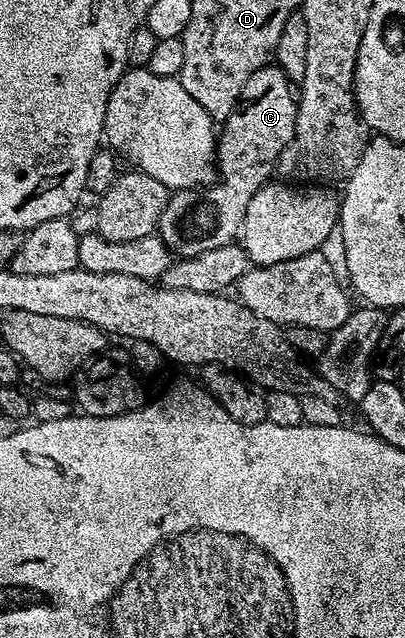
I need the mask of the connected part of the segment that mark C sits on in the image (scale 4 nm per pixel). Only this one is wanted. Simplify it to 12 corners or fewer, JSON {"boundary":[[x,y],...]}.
{"boundary":[[257,69],[217,131],[217,179],[176,191],[157,234],[181,257],[236,242],[294,137],[297,91]]}

